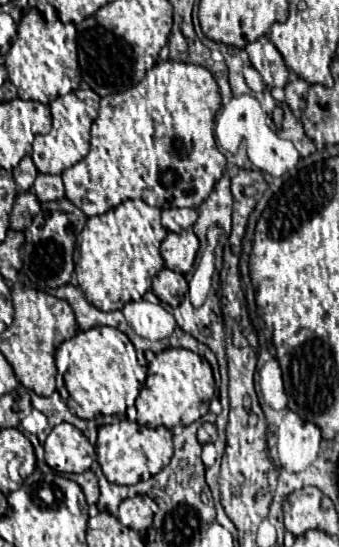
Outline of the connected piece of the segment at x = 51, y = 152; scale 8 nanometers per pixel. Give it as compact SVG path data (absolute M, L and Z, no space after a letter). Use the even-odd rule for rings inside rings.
M77 89L59 96L49 104L53 116L53 128L47 136L35 136L33 140L33 162L39 172L61 174L63 170L77 164L89 152L89 130L98 116L100 97L93 90Z

